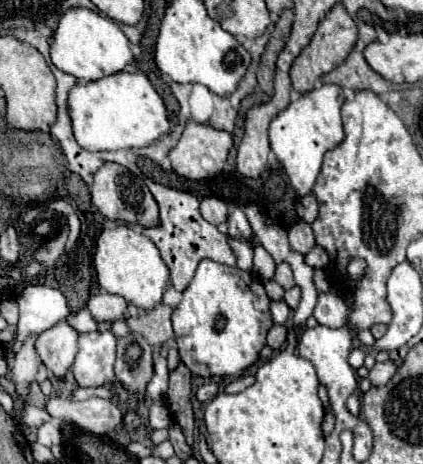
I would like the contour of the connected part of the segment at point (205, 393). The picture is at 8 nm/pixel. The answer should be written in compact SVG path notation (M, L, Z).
M213 378L211 382L203 384L203 386L197 390L197 400L199 400L199 402L211 400L211 398L219 392L219 384L221 384L221 378Z

